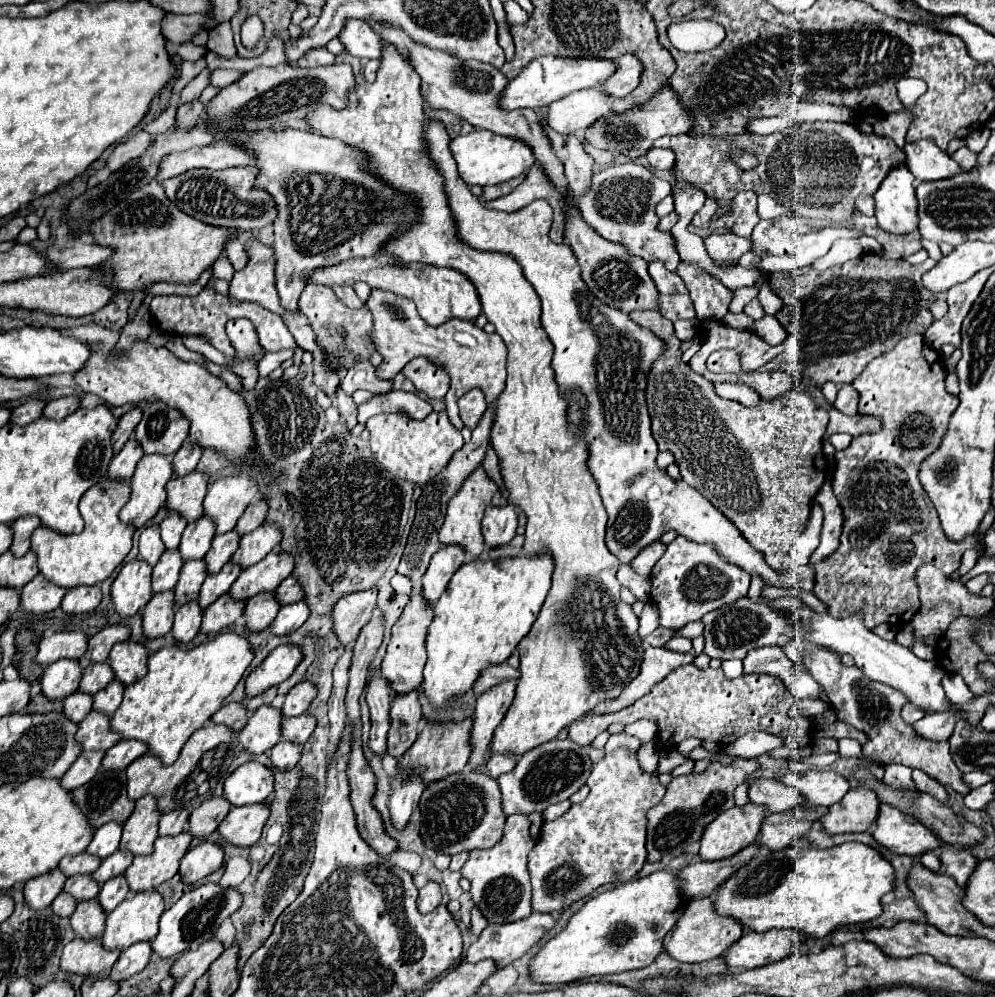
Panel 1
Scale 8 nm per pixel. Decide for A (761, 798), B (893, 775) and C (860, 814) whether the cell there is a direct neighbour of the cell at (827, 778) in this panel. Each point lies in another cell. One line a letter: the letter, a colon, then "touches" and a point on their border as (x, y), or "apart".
A: touches (795, 789)
B: apart
C: touches (841, 798)

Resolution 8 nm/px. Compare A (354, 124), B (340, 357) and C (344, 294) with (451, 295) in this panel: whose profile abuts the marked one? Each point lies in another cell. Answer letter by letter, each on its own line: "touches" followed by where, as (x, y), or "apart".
A: touches (441, 266)
B: touches (319, 284)
C: touches (343, 284)

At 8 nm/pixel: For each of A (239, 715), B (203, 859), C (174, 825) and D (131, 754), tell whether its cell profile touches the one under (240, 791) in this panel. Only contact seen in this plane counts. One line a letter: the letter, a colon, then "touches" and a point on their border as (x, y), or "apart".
A: apart
B: apart
C: apart
D: apart

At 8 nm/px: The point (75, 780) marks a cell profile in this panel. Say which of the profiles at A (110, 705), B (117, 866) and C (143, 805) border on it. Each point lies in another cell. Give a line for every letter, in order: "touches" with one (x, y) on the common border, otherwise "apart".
A: apart
B: apart
C: apart

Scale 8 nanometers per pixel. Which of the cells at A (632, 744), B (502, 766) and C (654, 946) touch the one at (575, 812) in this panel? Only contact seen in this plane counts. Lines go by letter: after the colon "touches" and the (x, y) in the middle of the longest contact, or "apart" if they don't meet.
A: touches (622, 748)
B: apart
C: touches (625, 881)

